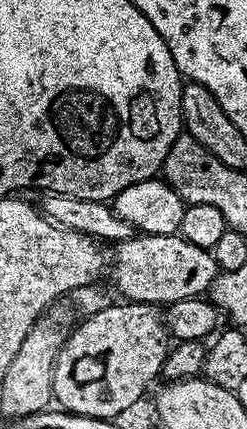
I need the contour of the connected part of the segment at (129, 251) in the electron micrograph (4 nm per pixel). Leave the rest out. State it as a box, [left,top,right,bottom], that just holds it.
[112,233,220,305]

